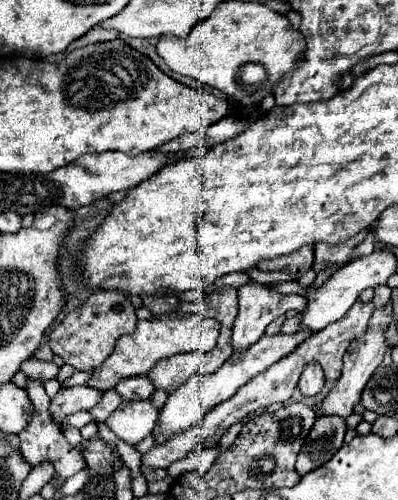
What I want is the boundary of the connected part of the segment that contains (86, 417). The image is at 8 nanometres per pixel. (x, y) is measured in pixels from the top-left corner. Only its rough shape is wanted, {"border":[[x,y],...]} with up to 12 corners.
{"border":[[80,411],[66,417],[62,426],[81,429],[95,422],[89,411]]}

